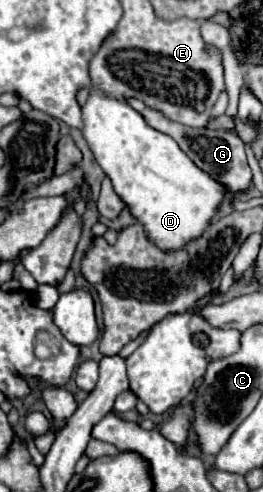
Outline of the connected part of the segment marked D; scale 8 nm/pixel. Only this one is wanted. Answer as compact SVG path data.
M90 90L88 102L82 106L82 118L82 134L94 158L156 248L178 252L188 240L196 240L208 228L226 196L226 188L200 170L170 136L150 128L126 102L96 90Z

